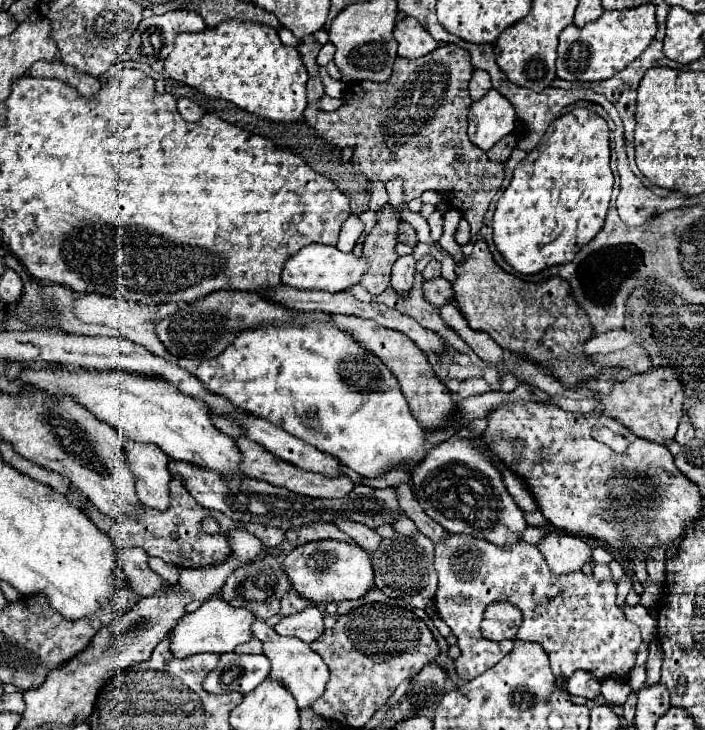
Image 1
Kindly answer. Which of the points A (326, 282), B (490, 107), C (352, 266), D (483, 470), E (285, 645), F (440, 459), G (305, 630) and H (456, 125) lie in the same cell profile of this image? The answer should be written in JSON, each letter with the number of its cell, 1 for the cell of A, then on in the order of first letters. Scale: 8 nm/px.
{"A":1,"B":2,"C":1,"D":3,"E":4,"F":3,"G":5,"H":6}

